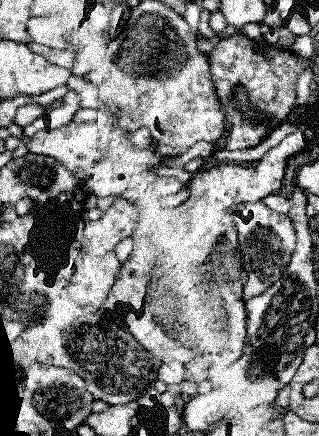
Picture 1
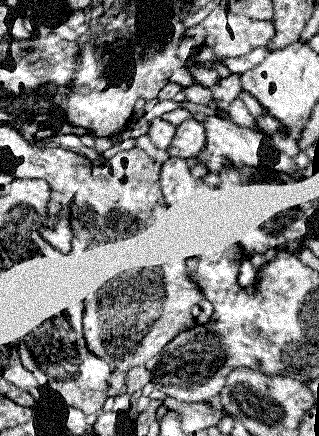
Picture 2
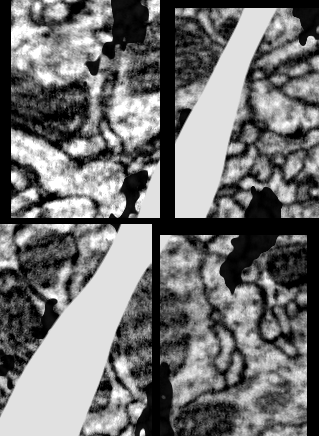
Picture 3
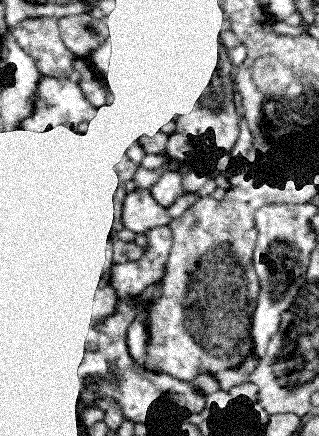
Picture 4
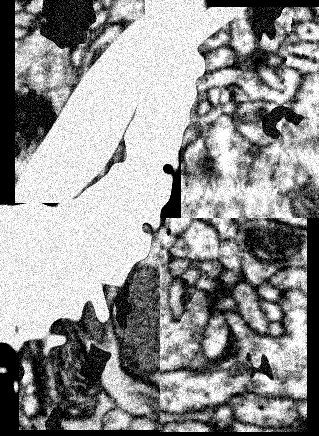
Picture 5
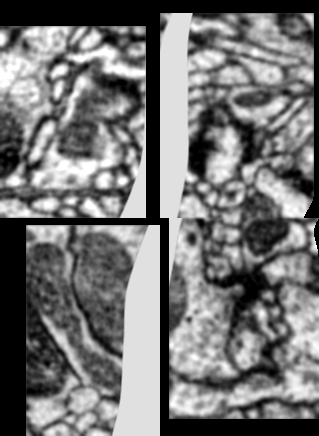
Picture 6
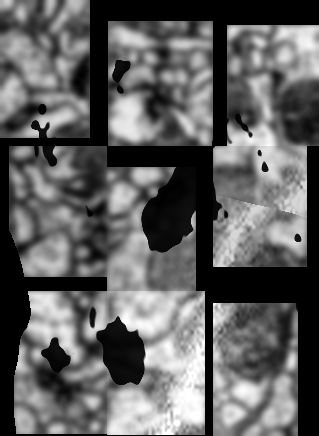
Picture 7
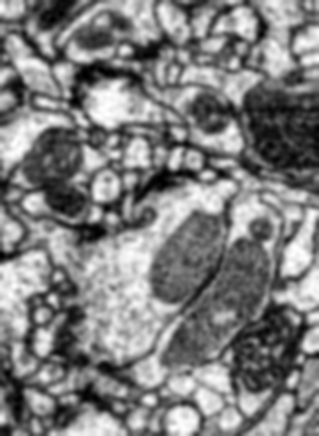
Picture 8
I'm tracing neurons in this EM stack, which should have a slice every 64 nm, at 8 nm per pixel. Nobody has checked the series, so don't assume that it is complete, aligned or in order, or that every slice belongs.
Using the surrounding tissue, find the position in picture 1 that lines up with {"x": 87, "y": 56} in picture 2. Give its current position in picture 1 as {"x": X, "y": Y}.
{"x": 202, "y": 65}

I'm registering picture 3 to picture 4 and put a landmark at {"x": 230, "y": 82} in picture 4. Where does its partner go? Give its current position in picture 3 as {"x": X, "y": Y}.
{"x": 117, "y": 74}

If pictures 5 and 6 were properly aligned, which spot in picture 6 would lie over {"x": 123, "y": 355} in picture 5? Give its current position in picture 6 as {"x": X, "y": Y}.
{"x": 88, "y": 332}

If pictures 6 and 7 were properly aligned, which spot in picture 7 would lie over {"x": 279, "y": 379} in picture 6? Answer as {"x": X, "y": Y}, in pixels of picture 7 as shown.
{"x": 88, "y": 335}

